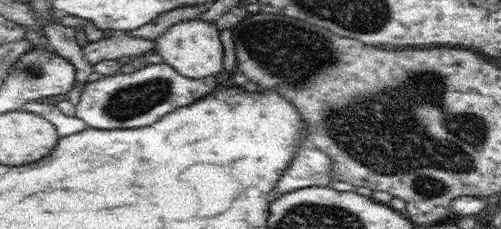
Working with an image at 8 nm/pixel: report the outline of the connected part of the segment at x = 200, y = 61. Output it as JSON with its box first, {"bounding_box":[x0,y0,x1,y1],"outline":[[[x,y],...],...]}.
{"bounding_box":[153,20,224,79],"outline":[[[185,20],[169,28],[165,34],[155,40],[153,51],[163,57],[179,74],[192,79],[216,76],[224,69],[224,48],[220,39],[220,31],[214,23],[205,20]]]}

